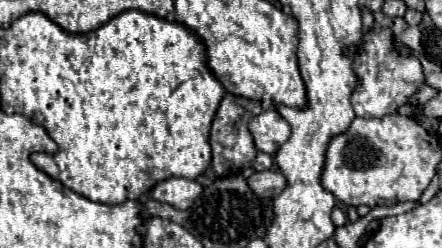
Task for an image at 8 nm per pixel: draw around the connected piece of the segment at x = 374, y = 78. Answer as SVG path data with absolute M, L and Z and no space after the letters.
M392 31L382 33L364 33L362 49L354 61L354 71L360 79L358 87L352 93L352 105L358 117L384 117L394 113L400 105L408 103L408 97L424 85L424 73L416 59L402 57L392 49L394 35Z

